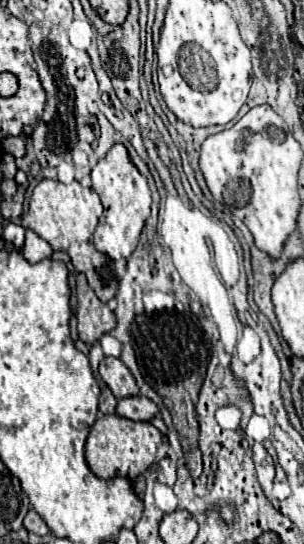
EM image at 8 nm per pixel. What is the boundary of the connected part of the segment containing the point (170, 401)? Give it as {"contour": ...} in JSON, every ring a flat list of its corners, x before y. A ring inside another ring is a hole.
{"contour":[[163,309,153,313,141,313,133,319,131,339,139,369,143,379,161,395,165,407,171,411,173,425,179,433,179,441,183,445,183,455,187,461,187,469,193,479,201,475,201,451,197,445,199,425,195,411,195,403,205,379,211,347,203,335,199,319,191,311,179,309]]}

